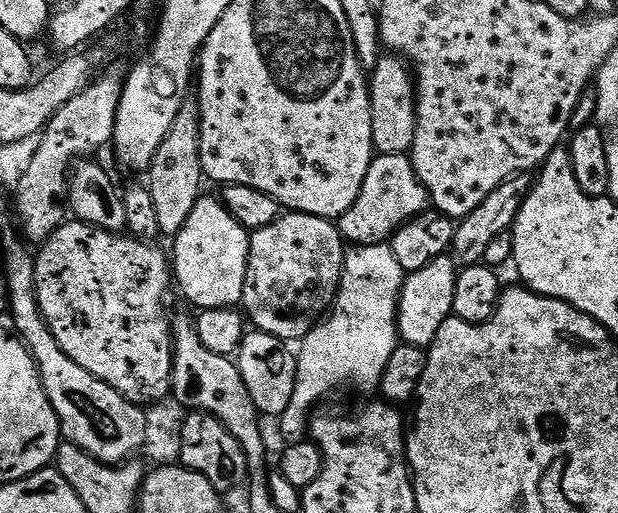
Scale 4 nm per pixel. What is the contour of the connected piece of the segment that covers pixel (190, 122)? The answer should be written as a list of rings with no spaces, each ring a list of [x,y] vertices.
[[[195,100],[185,101],[182,111],[178,111],[178,119],[174,127],[170,127],[170,135],[166,135],[162,147],[158,147],[158,155],[152,161],[150,176],[150,190],[157,205],[161,234],[180,233],[190,219],[190,213],[200,201],[200,184],[205,184],[206,181],[204,168],[200,165],[200,107]]]

